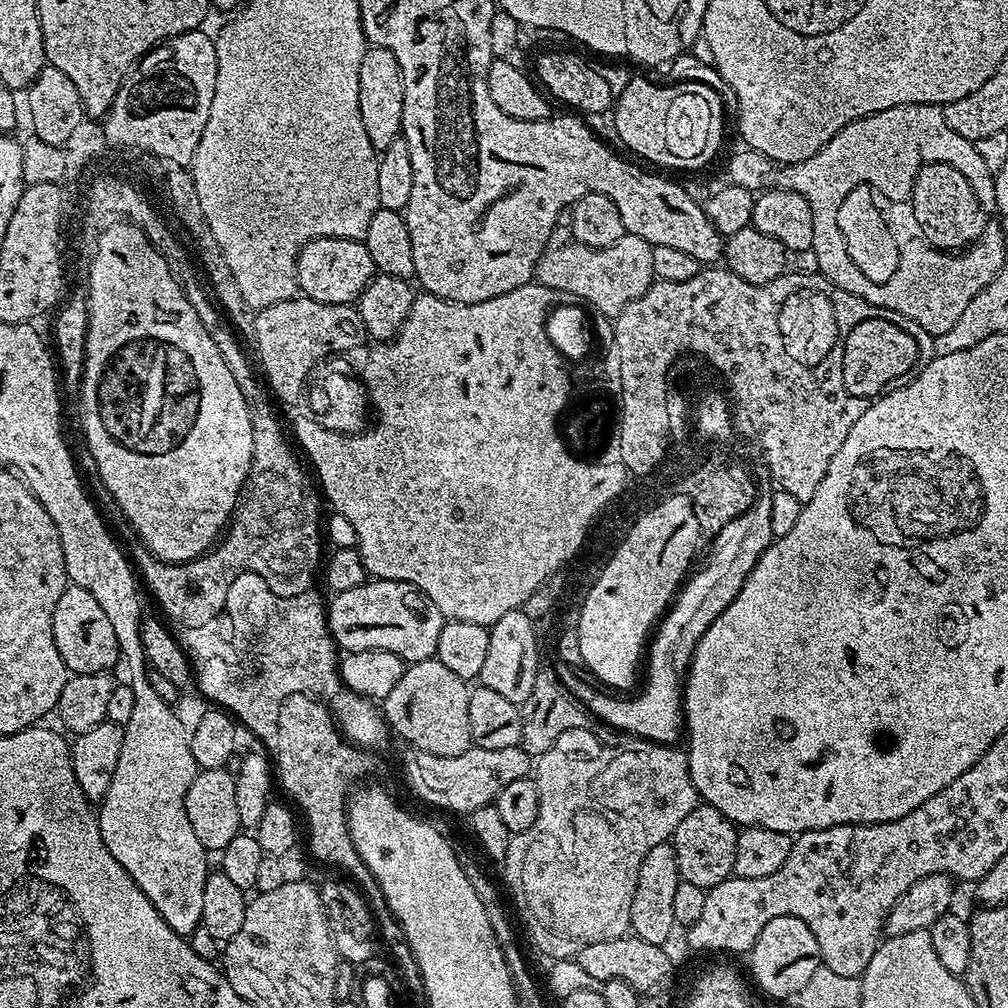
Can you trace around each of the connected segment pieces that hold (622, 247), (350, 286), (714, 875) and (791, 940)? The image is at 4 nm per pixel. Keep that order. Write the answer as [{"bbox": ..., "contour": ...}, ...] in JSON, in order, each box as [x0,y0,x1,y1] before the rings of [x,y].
[{"bbox":[535,234,654,316],"contour":[[[626,234],[610,246],[593,249],[585,244],[567,243],[545,251],[536,264],[535,279],[547,288],[569,292],[577,301],[583,302],[589,309],[597,308],[604,316],[619,316],[621,310],[634,302],[634,298],[646,294],[654,282],[653,245],[642,238]]]},{"bbox":[296,236,377,305],"contour":[[[323,236],[306,242],[300,248],[296,263],[296,287],[314,302],[327,304],[355,305],[360,299],[362,290],[377,275],[374,258],[370,258],[370,250],[363,240],[350,238],[334,238]]]},{"bbox":[670,802,737,890],"contour":[[[703,802],[697,803],[696,808],[682,818],[670,841],[678,858],[681,880],[694,882],[694,886],[707,890],[729,879],[733,875],[737,835],[737,825],[727,820],[717,808]]]},{"bbox":[750,916,822,1000],"contour":[[[779,916],[766,926],[762,926],[762,934],[754,942],[750,953],[752,959],[752,976],[756,984],[768,996],[776,1000],[784,1000],[787,996],[799,997],[800,992],[814,978],[814,970],[822,966],[818,938],[802,918]]]}]

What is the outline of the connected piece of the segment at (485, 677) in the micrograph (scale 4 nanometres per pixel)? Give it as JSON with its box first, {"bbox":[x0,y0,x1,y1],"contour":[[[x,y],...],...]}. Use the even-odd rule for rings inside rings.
{"bbox":[478,610,541,705],"contour":[[[522,610],[502,614],[502,618],[490,626],[490,646],[478,677],[483,687],[502,694],[502,698],[510,698],[510,702],[518,705],[523,705],[530,698],[536,677],[541,671],[536,628],[537,625]]]}

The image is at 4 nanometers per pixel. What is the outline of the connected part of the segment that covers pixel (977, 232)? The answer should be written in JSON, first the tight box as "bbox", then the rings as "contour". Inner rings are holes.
{"bbox":[908,163,987,252],"contour":[[[948,163],[924,164],[915,176],[914,186],[908,197],[912,216],[922,234],[921,239],[940,251],[957,252],[967,248],[984,232],[987,227],[987,213],[977,200],[977,195],[970,187],[970,182]]]}

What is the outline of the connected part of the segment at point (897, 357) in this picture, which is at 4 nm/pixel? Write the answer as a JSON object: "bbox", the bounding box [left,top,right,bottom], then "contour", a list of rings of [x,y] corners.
{"bbox":[840,316,919,397],"contour":[[[869,316],[866,322],[860,322],[845,333],[840,348],[843,358],[842,376],[846,390],[849,390],[852,397],[877,397],[894,379],[915,369],[919,361],[917,343],[903,325],[894,322]]]}

